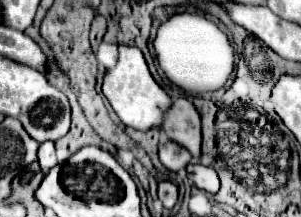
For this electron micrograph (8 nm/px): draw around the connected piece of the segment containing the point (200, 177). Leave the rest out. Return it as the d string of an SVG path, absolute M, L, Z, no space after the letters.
M190 163L186 167L186 171L188 171L190 179L194 179L196 187L208 187L212 193L216 193L214 189L218 189L220 181L218 181L218 175L216 175L216 171L212 167L204 167L204 165Z

